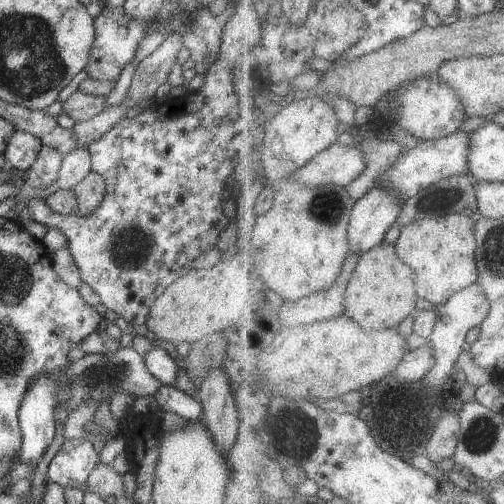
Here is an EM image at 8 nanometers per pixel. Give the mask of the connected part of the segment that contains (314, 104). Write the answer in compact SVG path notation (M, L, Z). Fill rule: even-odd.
M310 96L301 101L294 100L274 113L274 119L267 126L267 139L262 150L264 174L271 183L290 177L340 140L341 120L337 110L324 101L322 96Z

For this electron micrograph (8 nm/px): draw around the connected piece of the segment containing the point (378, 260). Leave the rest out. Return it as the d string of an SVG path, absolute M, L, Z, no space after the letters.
M384 242L364 253L355 272L347 288L346 314L362 322L362 326L388 330L400 326L408 316L415 316L420 300L417 270L398 254L396 244Z

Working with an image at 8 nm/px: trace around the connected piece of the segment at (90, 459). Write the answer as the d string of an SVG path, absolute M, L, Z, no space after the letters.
M66 439L52 458L46 478L62 488L85 491L88 475L98 463L99 454L90 441Z

